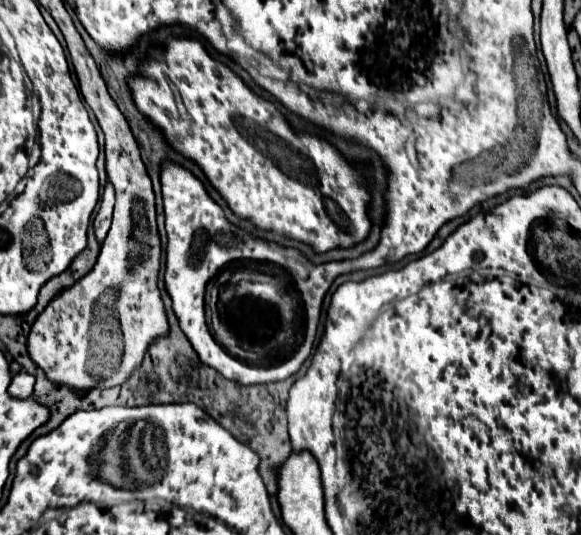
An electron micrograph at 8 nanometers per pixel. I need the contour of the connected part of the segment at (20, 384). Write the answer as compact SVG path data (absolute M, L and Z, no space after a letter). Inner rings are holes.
M20 372L13 376L10 386L8 387L8 393L12 396L18 396L18 398L28 398L32 396L32 390L34 390L35 377L26 372Z

